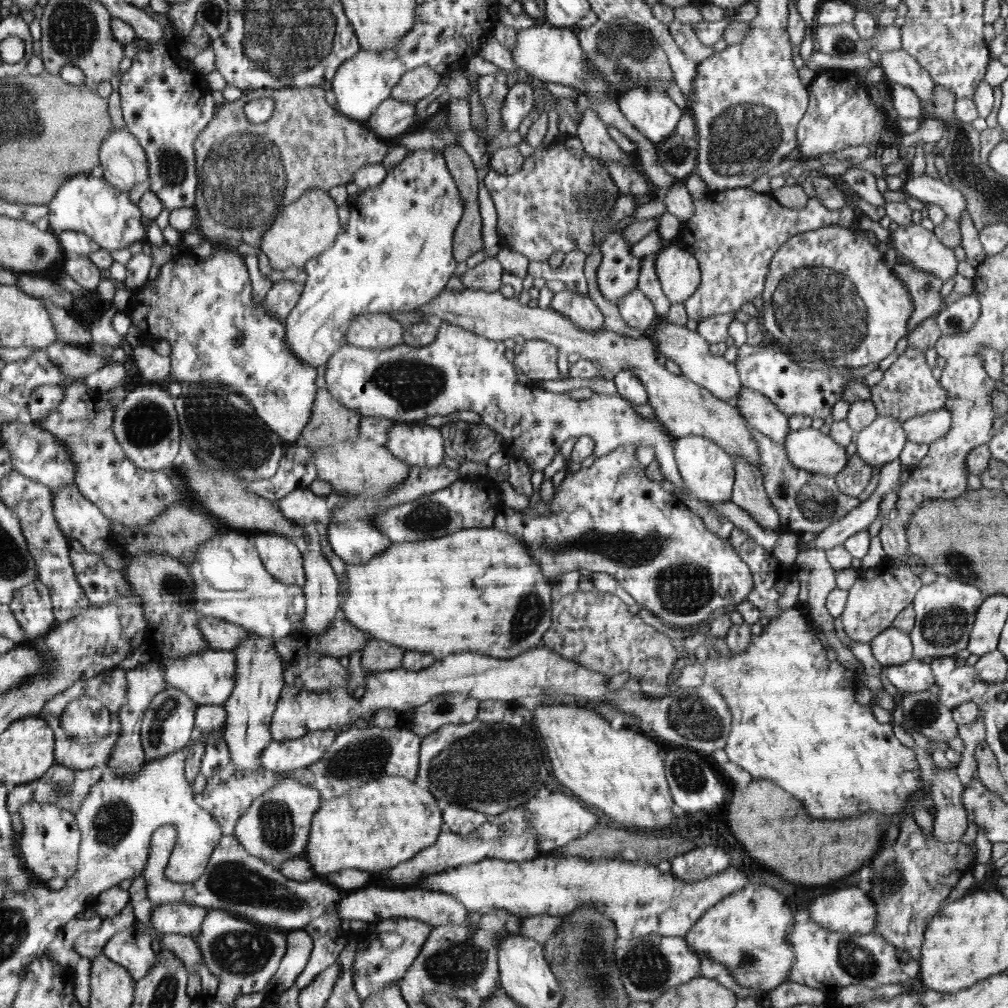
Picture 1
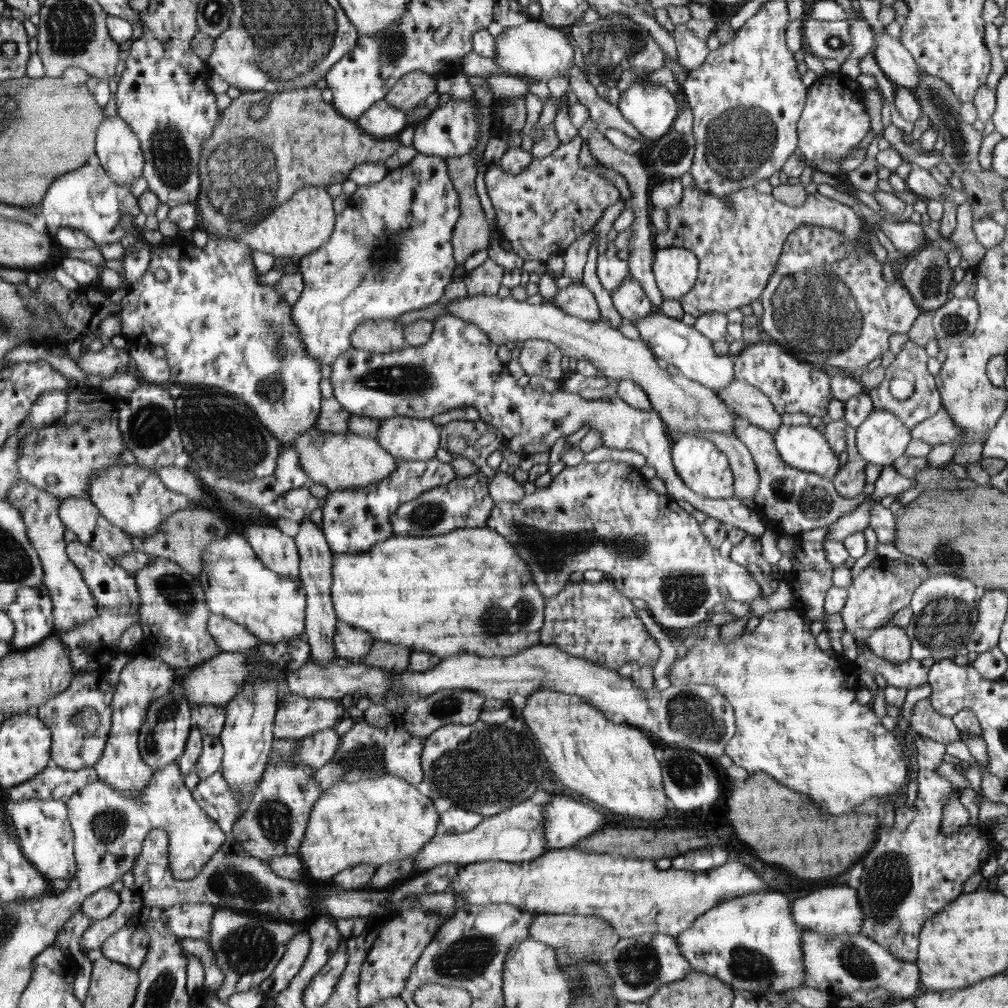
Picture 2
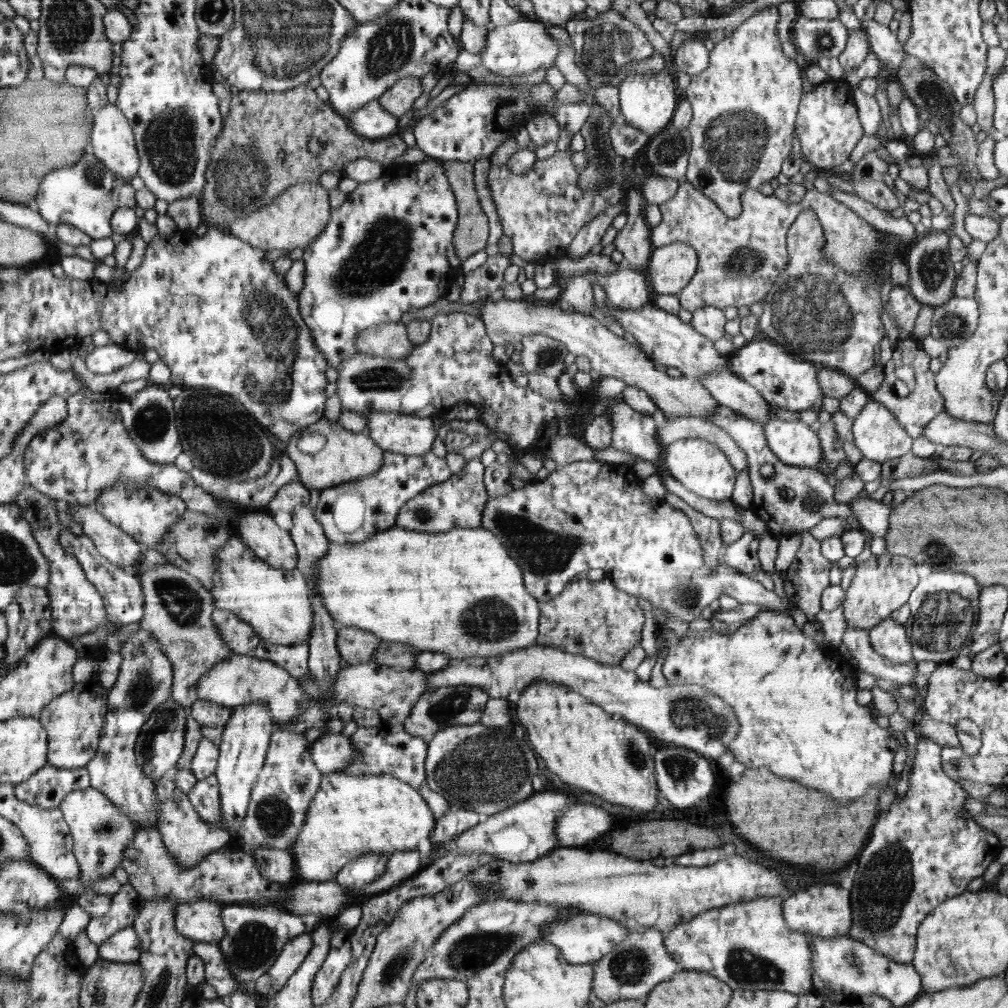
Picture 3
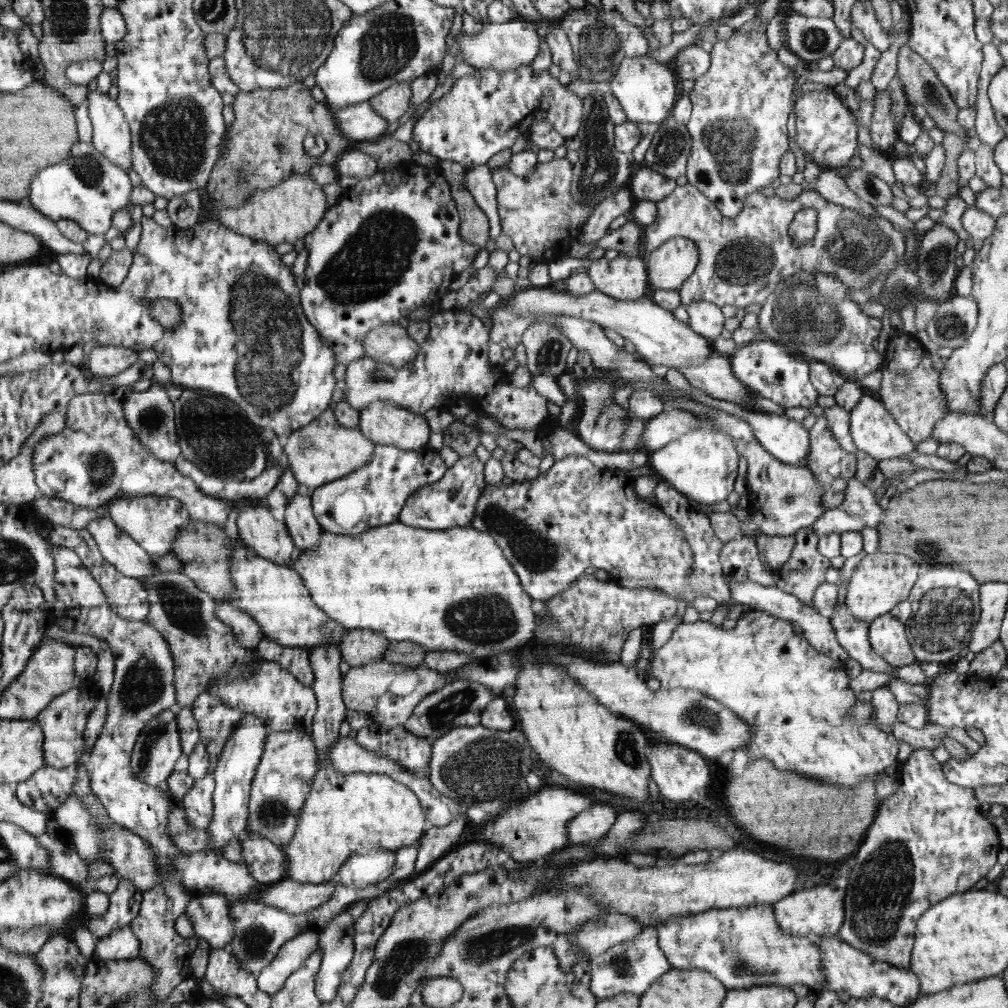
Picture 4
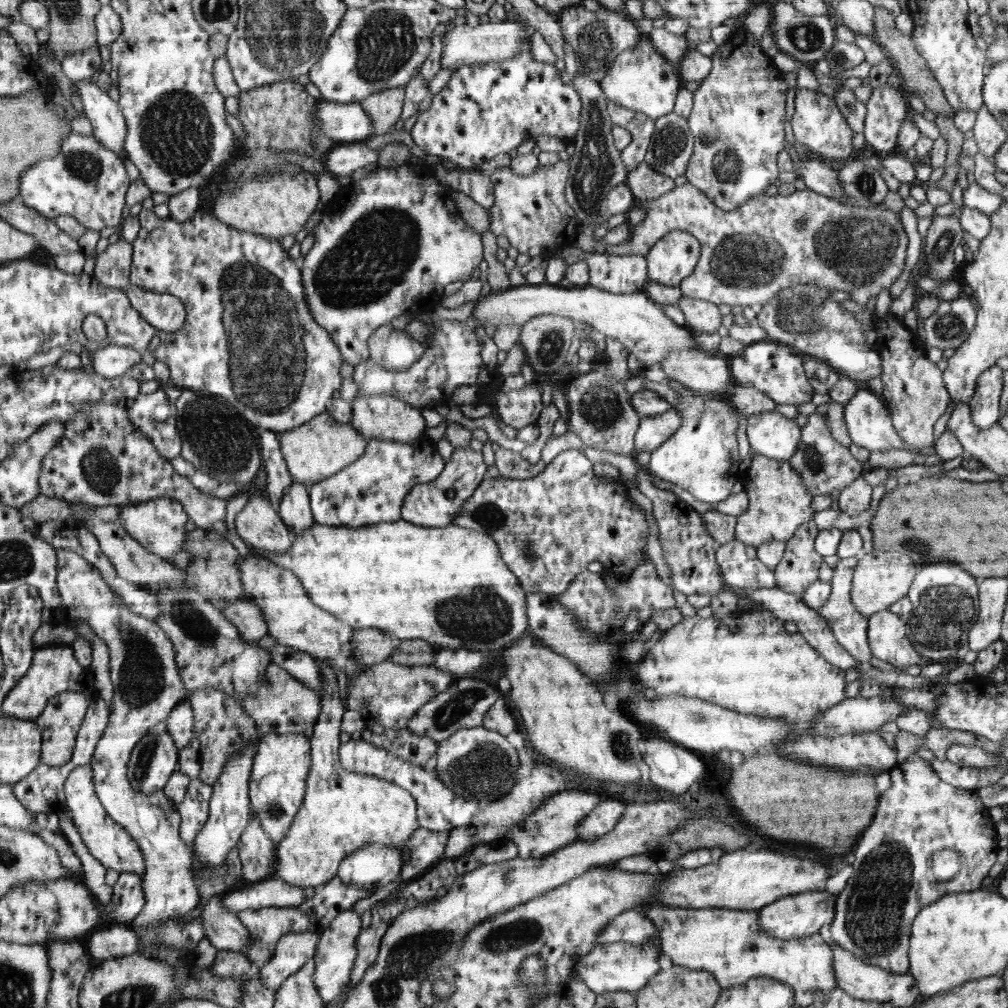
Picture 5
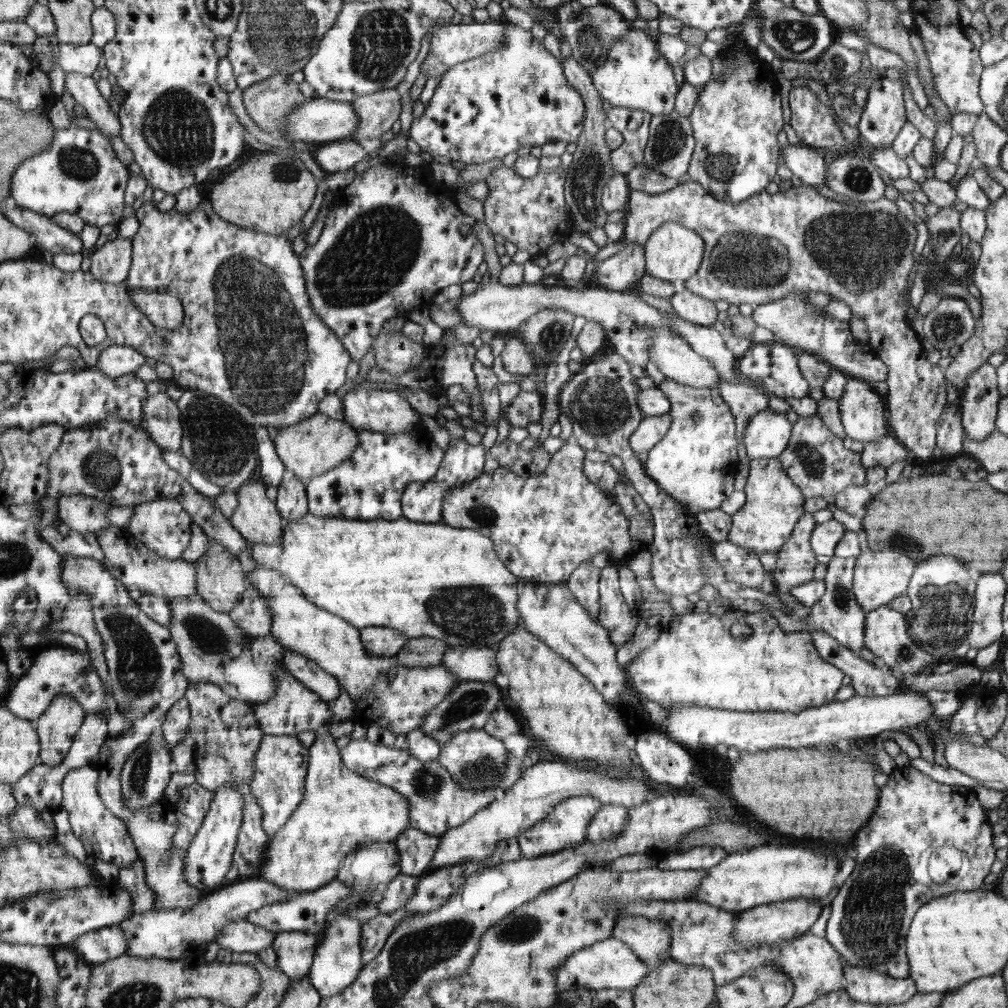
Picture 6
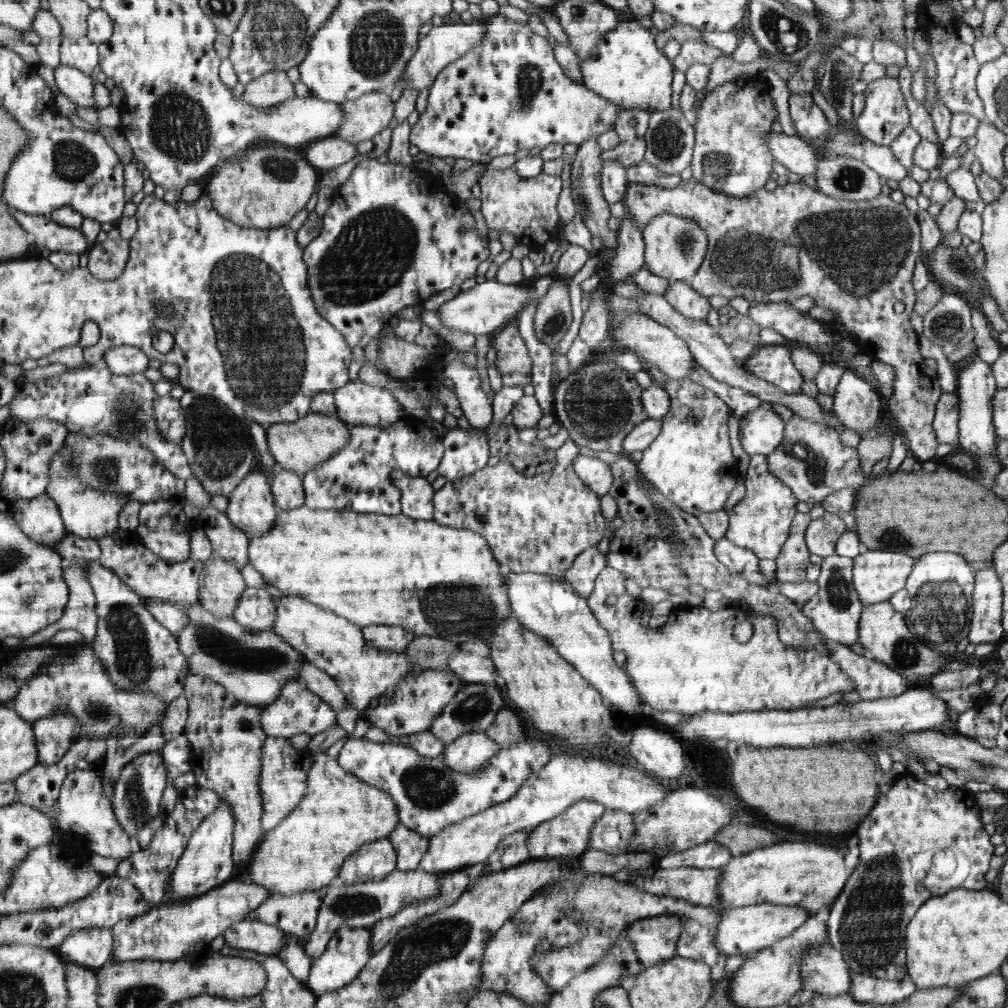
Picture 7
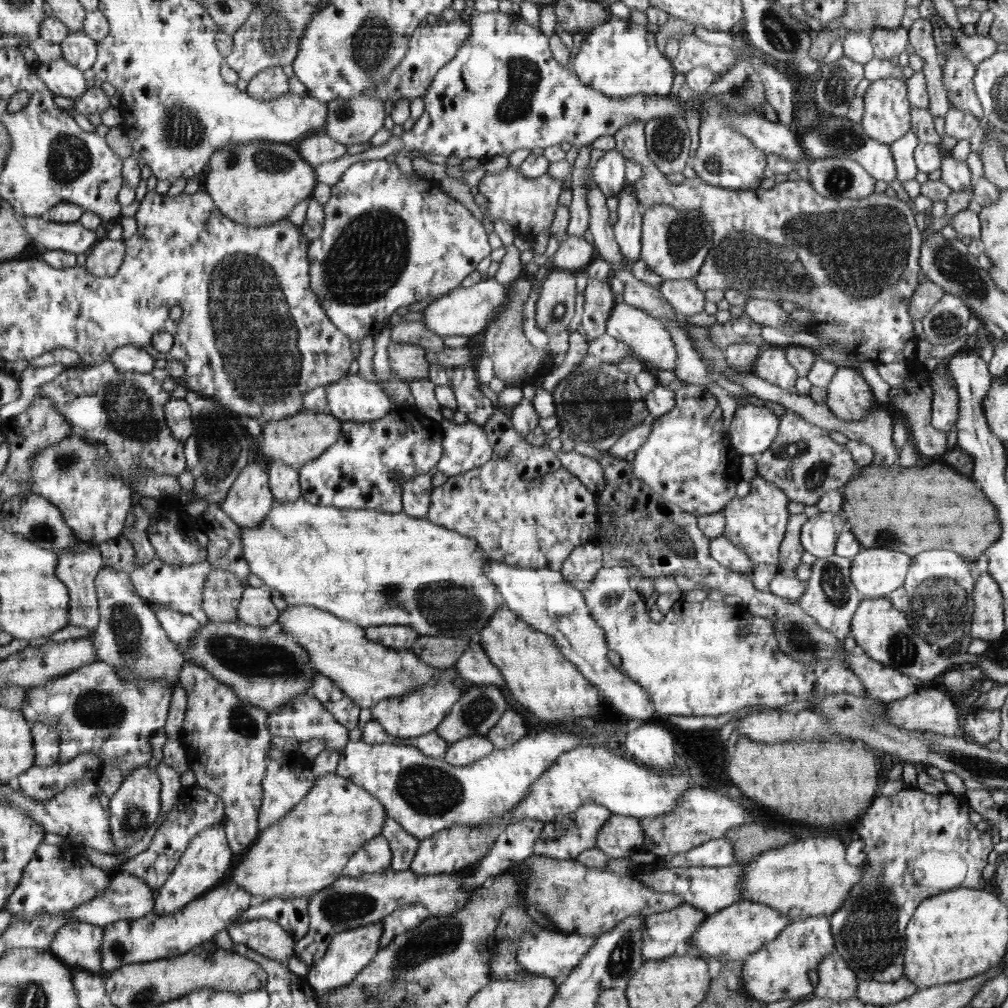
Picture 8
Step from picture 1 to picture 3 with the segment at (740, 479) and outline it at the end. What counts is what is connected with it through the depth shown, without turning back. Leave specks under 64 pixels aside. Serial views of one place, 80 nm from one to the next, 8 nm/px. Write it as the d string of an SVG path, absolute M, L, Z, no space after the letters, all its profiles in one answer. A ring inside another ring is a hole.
M694 416L666 418L662 422L662 430L659 430L658 433L658 439L661 440L662 447L686 438L701 438L714 443L724 454L729 456L732 468L736 470L738 476L742 470L748 472L747 459L744 453L740 451L740 447L736 447L732 438L728 437L724 430L712 425L711 422L706 422L706 420Z

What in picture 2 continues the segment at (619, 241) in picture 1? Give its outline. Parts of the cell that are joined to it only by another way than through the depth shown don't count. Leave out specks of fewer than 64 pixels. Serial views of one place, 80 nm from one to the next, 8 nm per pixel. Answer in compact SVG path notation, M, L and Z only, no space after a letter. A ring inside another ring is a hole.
M610 241L607 246L607 252L598 258L596 273L605 290L611 294L630 274L627 260L618 259L619 251L614 247L614 243Z

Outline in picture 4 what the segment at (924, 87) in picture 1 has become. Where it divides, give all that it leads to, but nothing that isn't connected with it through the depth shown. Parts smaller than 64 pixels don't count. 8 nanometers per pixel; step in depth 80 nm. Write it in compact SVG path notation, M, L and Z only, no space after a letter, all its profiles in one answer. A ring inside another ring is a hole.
M870 1L854 2L851 24L854 29L861 30L862 34L881 52L883 53L892 43L892 36L880 26L875 18L875 11Z

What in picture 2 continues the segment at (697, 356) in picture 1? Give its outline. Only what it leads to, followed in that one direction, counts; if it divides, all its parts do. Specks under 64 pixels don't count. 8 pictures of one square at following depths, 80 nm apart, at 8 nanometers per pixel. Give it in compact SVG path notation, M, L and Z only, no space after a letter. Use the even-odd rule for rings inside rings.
M660 310L652 311L648 316L636 321L635 325L640 338L647 342L657 358L676 366L680 373L711 388L716 394L717 390L729 385L735 378L732 358L729 355L718 356L713 349L714 342L700 334L694 326L686 325L682 320L669 317Z

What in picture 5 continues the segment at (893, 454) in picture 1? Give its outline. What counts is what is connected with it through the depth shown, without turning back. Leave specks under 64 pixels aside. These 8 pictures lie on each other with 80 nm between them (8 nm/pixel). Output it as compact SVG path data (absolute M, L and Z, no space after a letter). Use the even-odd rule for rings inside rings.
M861 386L854 393L854 396L844 406L844 423L852 443L858 447L867 449L870 452L884 452L884 450L908 450L920 455L935 455L936 448L919 448L910 446L898 435L898 430L894 429L892 420L883 403L881 396L869 390L866 386Z

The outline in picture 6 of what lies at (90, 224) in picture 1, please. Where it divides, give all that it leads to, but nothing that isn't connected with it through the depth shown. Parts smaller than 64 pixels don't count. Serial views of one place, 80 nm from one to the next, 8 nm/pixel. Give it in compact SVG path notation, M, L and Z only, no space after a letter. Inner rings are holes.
M59 128L45 151L22 161L14 171L12 194L18 207L52 217L70 212L86 224L101 228L118 224L124 216L124 188L128 170L116 156L111 142L100 132L83 128Z

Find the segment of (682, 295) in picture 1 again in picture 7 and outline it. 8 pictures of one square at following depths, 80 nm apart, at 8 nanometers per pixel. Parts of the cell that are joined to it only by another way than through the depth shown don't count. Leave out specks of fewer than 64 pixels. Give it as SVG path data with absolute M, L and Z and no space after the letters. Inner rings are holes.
M662 214L642 230L645 241L645 264L652 274L671 281L688 282L701 268L706 258L708 237L706 231L694 220L674 214Z

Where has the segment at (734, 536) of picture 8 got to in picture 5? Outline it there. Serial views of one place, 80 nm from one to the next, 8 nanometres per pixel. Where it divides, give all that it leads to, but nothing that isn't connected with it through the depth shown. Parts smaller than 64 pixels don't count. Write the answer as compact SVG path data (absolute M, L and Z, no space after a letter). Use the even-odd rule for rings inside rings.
M752 455L748 467L744 467L744 472L744 490L747 492L749 505L740 516L737 516L735 538L738 541L756 549L774 540L787 542L802 523L813 518L813 495L804 487L802 477L792 469L788 461Z

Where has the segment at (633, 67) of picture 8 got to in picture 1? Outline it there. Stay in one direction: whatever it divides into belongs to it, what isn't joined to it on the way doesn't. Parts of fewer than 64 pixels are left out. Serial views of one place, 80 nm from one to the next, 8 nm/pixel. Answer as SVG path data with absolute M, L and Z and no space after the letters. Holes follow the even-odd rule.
M656 87L628 88L616 101L636 130L654 144L668 140L682 116L682 110L668 98L668 93Z

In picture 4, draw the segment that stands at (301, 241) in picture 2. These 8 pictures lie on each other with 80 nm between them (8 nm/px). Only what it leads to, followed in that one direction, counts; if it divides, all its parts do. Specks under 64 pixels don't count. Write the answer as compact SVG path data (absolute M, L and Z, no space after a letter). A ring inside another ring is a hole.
M294 173L281 183L269 189L256 189L236 210L219 210L219 221L230 230L246 235L255 241L264 241L276 246L281 242L294 242L304 238L317 228L326 214L326 196L322 186L316 184L312 177Z

